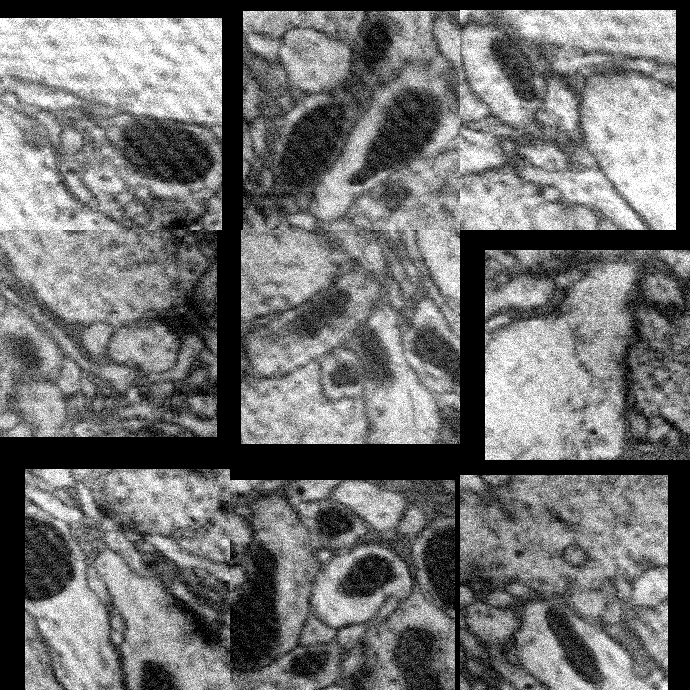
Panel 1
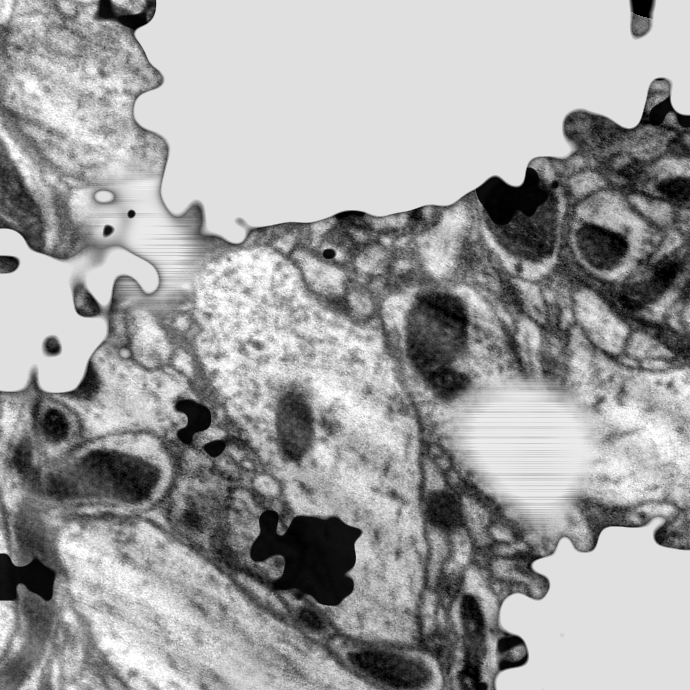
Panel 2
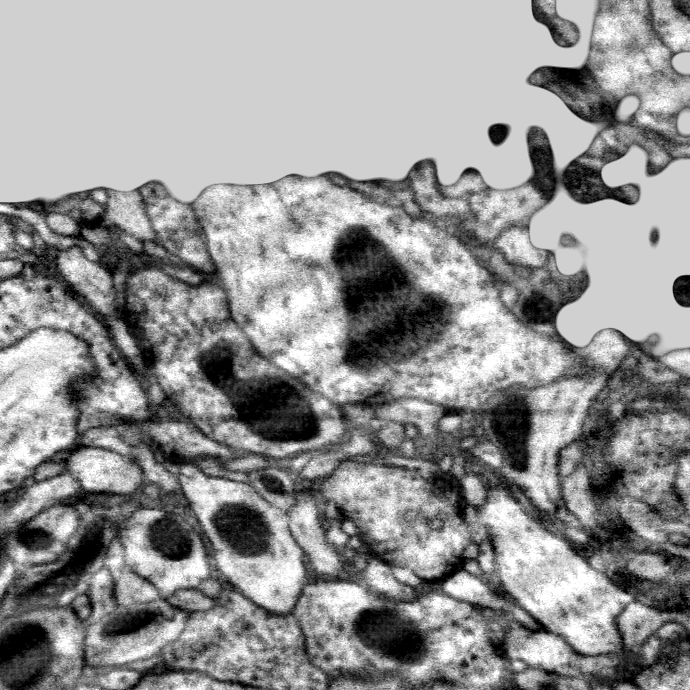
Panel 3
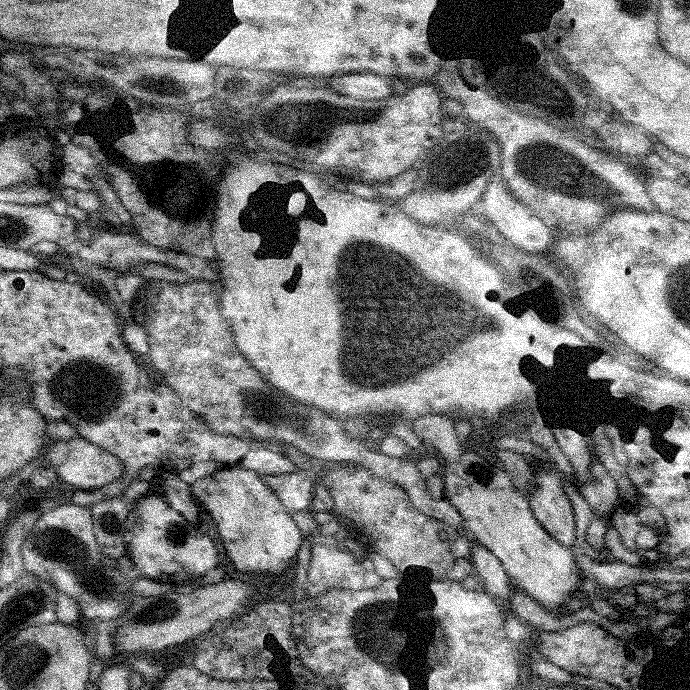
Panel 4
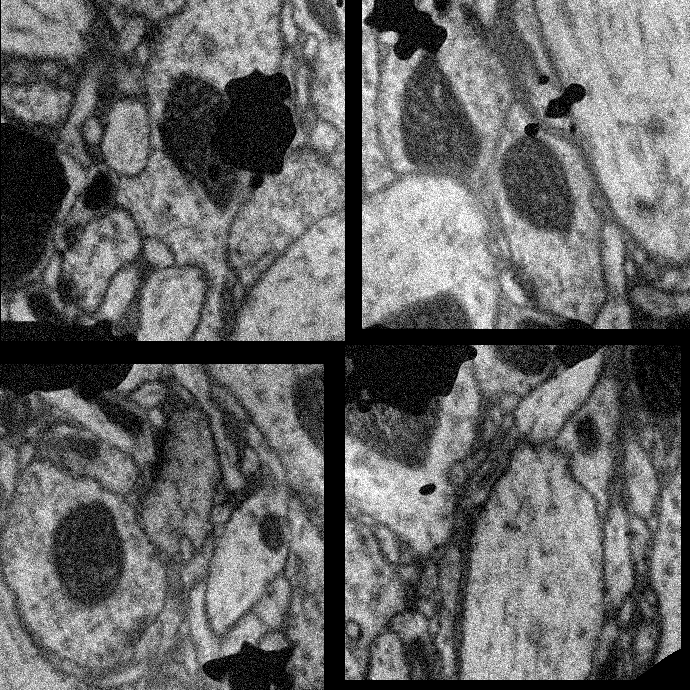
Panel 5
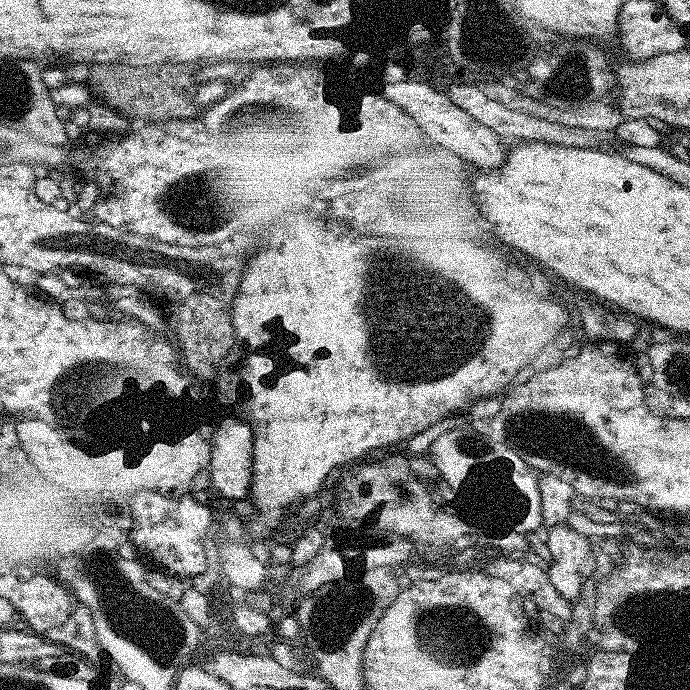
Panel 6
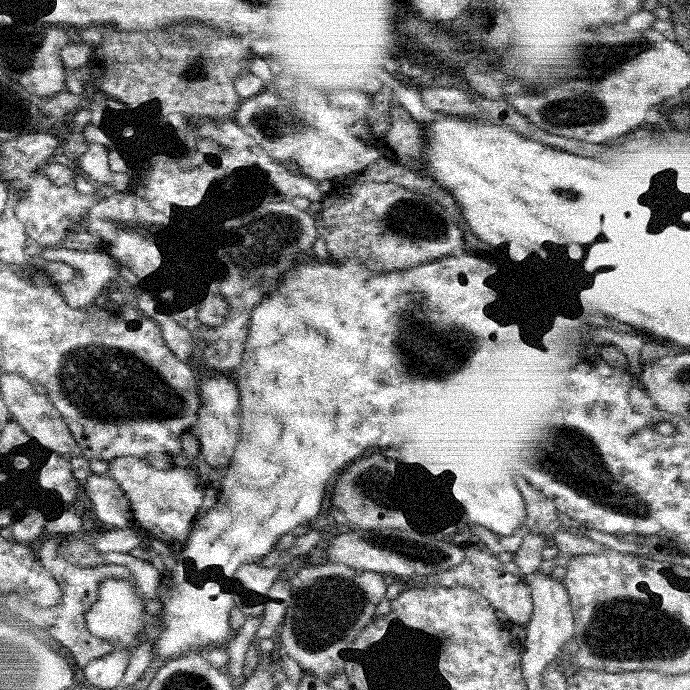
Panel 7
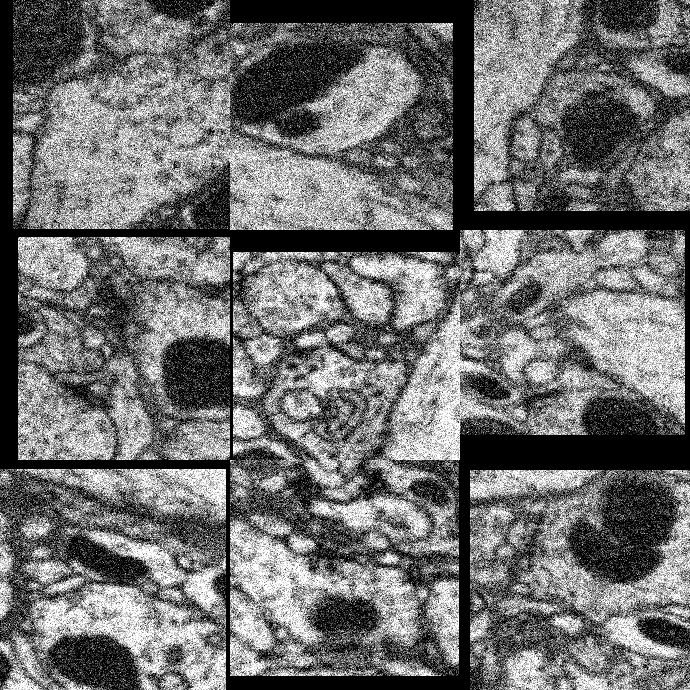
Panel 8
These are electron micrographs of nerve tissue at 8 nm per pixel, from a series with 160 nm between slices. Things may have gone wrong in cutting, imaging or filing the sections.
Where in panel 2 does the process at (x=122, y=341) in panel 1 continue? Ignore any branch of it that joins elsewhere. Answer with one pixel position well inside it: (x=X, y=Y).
(x=327, y=279)

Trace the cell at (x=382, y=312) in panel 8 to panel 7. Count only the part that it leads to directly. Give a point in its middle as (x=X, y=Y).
(x=113, y=507)

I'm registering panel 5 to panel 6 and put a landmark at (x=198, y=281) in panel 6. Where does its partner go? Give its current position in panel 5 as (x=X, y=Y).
(x=368, y=169)

